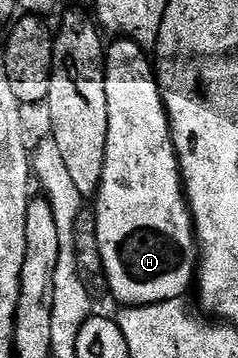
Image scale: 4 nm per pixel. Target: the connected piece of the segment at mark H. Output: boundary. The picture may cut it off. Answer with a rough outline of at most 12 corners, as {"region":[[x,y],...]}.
{"region":[[147,50],[105,51],[108,293],[185,298],[199,247]]}

